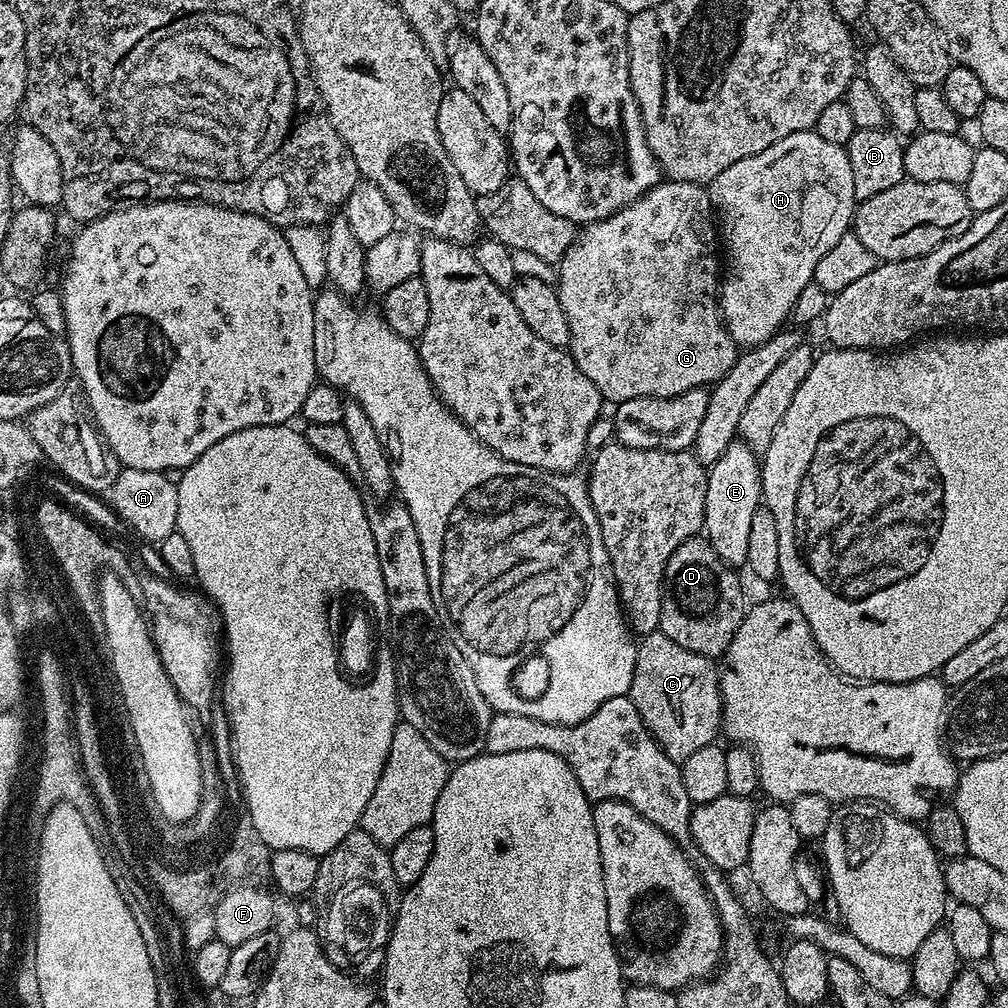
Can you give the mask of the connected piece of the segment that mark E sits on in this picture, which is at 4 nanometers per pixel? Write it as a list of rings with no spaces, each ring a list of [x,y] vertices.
[[[737,438],[730,446],[726,446],[726,454],[718,458],[708,469],[706,482],[706,510],[704,511],[703,535],[712,543],[718,558],[729,566],[746,565],[747,540],[750,539],[750,526],[754,522],[754,510],[762,506],[762,464],[757,453],[753,452],[749,444]]]

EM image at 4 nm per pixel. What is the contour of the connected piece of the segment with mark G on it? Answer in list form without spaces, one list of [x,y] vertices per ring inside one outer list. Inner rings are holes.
[[[665,179],[652,187],[645,196],[639,196],[625,208],[619,208],[614,214],[595,220],[592,224],[583,225],[577,231],[575,240],[572,241],[562,259],[558,261],[556,293],[562,302],[562,311],[566,313],[566,322],[570,322],[570,342],[567,351],[572,361],[578,366],[578,370],[582,370],[582,374],[586,374],[586,378],[590,378],[590,382],[598,386],[601,397],[605,401],[619,402],[643,396],[670,398],[678,394],[686,394],[686,390],[708,388],[717,384],[728,373],[738,355],[738,346],[732,341],[732,336],[724,325],[724,317],[720,315],[718,289],[721,283],[722,256],[718,251],[718,224],[714,219],[714,209],[712,199],[708,197],[708,188],[703,184]]]

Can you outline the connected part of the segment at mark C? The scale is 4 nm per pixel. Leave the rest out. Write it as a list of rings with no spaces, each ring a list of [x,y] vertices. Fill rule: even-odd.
[[[659,630],[645,635],[636,646],[636,661],[634,662],[634,678],[630,682],[629,698],[634,702],[634,710],[638,710],[638,714],[642,718],[642,722],[648,728],[648,733],[656,739],[656,743],[660,745],[662,751],[666,754],[666,758],[670,758],[675,764],[681,765],[684,760],[694,754],[696,750],[701,750],[707,744],[713,743],[722,732],[722,713],[720,710],[720,672],[718,671],[709,657],[702,654],[694,654],[690,650],[686,650],[686,646],[678,646],[678,642],[670,642],[670,638],[666,638],[666,634]]]

